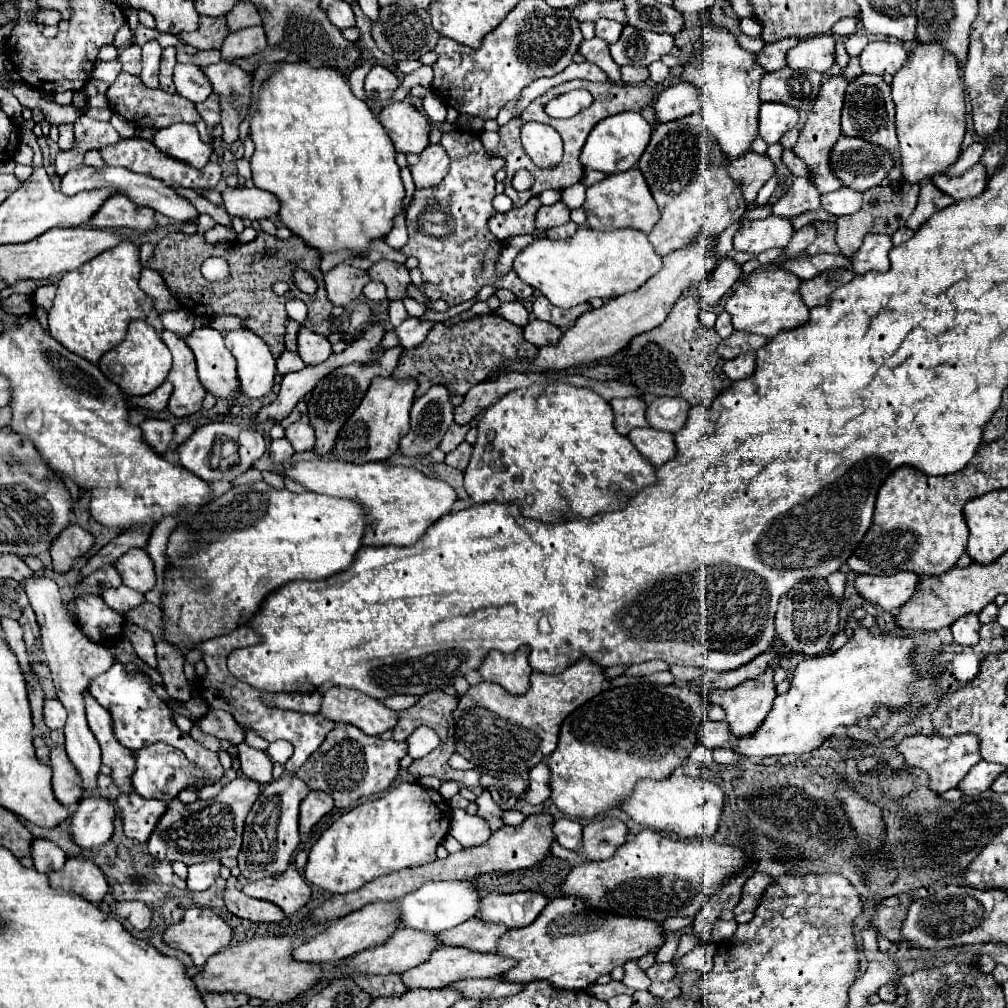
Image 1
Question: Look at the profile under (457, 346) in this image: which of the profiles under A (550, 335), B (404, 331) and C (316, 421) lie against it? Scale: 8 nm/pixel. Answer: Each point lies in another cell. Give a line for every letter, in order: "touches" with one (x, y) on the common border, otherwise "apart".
A: touches (526, 339)
B: touches (422, 341)
C: touches (397, 363)

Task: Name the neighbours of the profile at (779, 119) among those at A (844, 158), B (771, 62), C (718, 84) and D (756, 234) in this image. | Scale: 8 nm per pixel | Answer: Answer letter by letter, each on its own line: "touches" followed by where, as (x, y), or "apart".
A: apart
B: apart
C: touches (757, 118)
D: apart

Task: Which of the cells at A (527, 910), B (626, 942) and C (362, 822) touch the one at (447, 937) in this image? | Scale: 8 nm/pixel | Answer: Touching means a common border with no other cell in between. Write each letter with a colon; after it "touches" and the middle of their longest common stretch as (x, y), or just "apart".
A: touches (491, 922)
B: touches (499, 938)
C: apart

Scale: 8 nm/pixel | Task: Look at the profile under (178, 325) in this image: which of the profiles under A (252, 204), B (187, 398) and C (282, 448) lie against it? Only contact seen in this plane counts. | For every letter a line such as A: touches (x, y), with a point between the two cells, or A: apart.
A: apart
B: touches (173, 332)
C: apart

